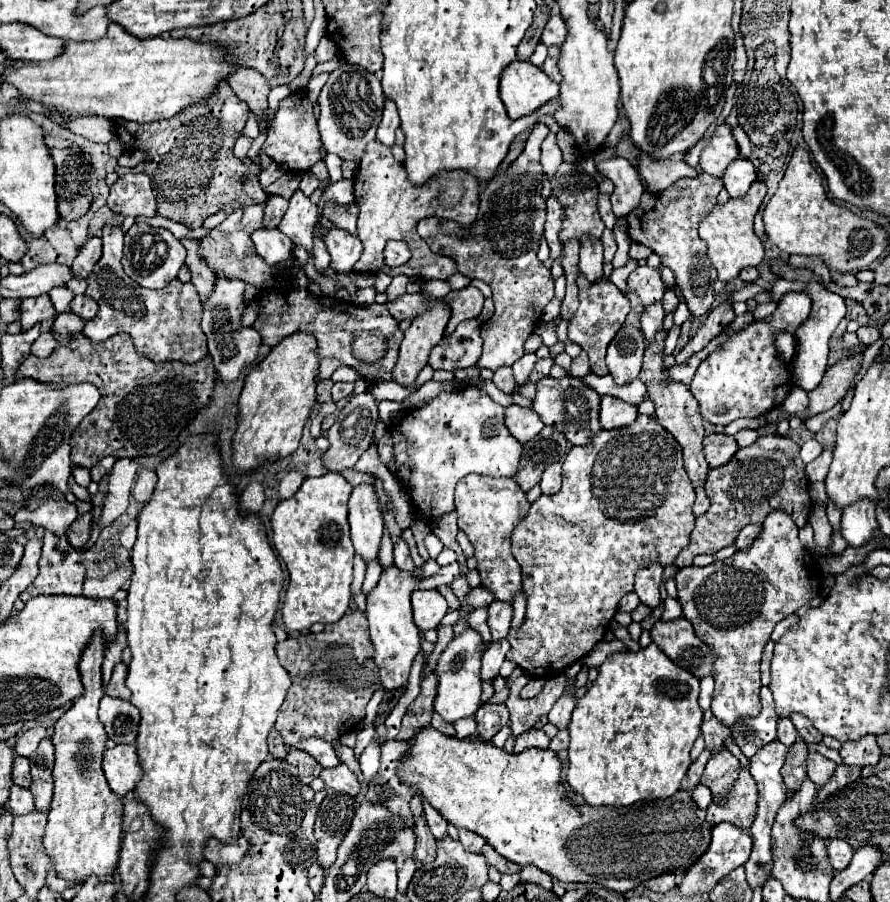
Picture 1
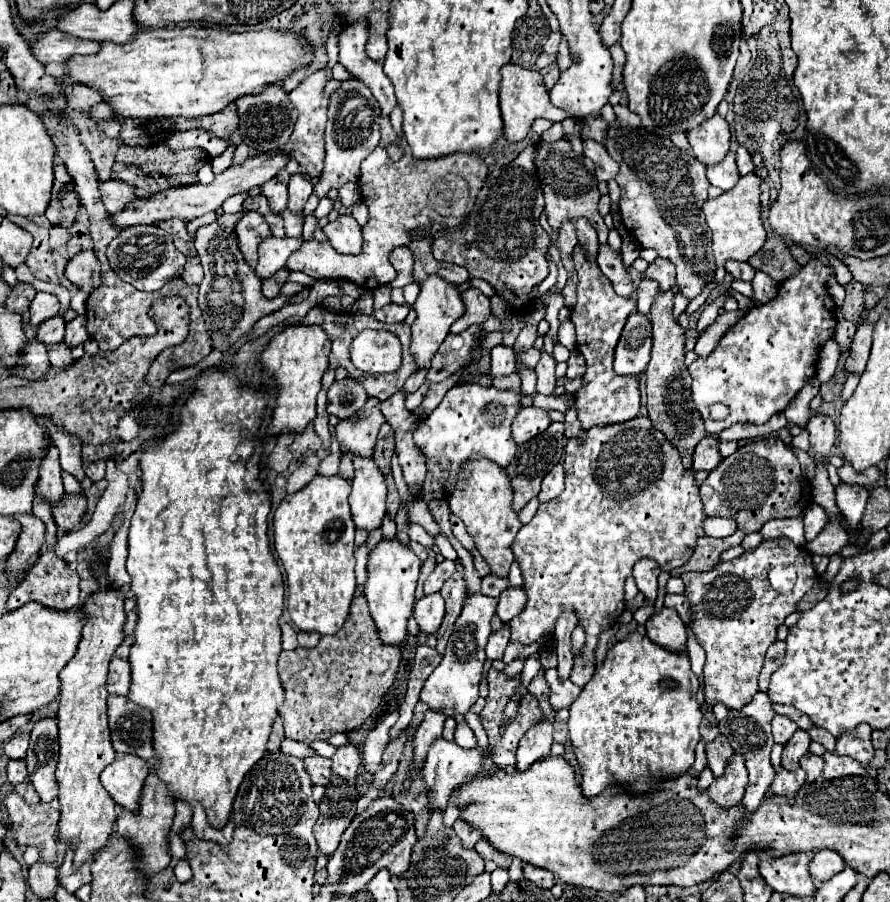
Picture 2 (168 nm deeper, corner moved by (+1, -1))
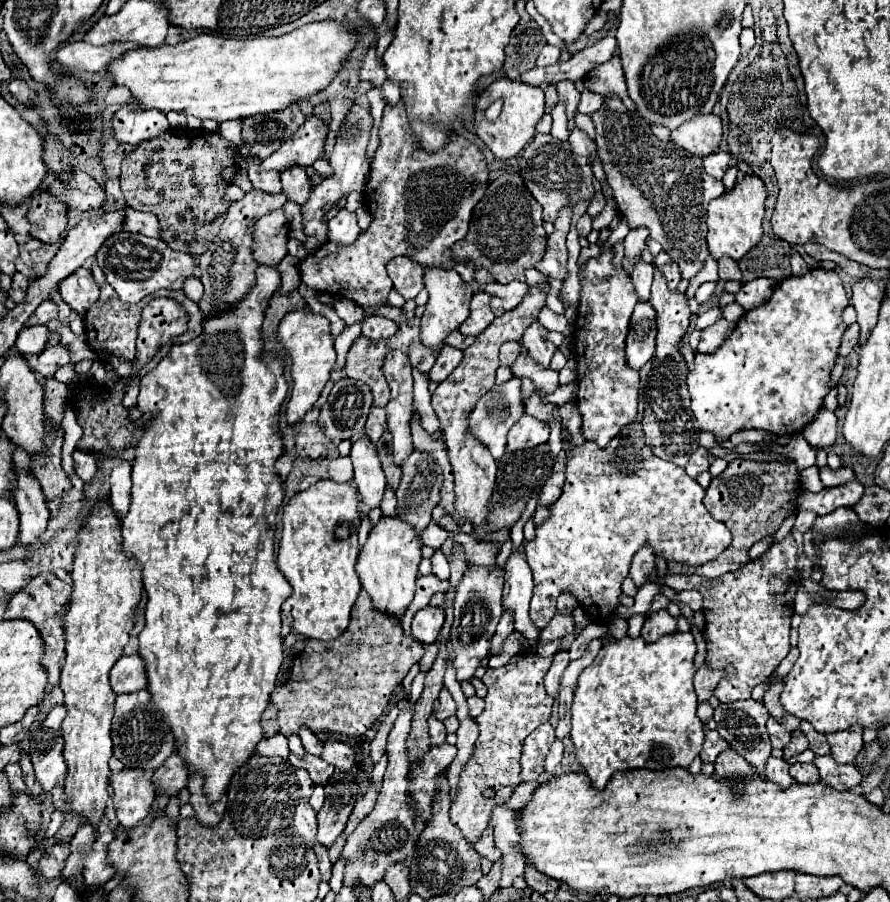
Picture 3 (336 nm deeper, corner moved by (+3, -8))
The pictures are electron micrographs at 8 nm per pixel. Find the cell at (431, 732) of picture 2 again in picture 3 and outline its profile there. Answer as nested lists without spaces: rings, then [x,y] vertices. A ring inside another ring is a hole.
[[[446,687],[440,691],[438,701],[440,701],[438,709],[432,713],[438,721],[444,721],[444,719],[448,719],[450,715],[454,715],[454,711],[456,711],[456,703],[454,703],[454,699],[452,699],[452,695],[448,693],[448,689],[446,689]]]

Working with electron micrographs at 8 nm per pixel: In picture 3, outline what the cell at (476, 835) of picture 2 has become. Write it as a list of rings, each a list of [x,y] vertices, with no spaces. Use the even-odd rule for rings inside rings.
[[[524,657],[524,659],[510,659],[508,665],[500,669],[488,669],[482,677],[484,685],[488,687],[486,707],[480,717],[476,717],[480,737],[476,741],[474,755],[466,765],[460,777],[460,791],[458,799],[450,807],[450,821],[462,831],[468,843],[476,843],[484,829],[488,827],[490,813],[496,803],[506,801],[514,787],[520,783],[520,751],[524,739],[540,725],[550,719],[554,699],[546,695],[544,689],[544,675],[552,665],[552,657]],[[484,789],[496,789],[496,801],[484,795]]]

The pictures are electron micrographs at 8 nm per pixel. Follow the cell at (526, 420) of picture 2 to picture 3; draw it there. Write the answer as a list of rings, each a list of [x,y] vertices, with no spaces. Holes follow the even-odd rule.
[[[524,415],[508,433],[508,451],[530,449],[540,443],[546,443],[550,427],[532,415]]]

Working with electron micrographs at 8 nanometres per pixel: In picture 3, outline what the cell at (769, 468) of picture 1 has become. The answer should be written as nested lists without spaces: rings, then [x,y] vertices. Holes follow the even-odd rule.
[[[734,459],[728,467],[712,479],[710,487],[704,495],[704,505],[708,513],[716,519],[726,523],[732,529],[734,541],[732,545],[712,559],[710,563],[698,567],[686,567],[686,573],[698,573],[700,577],[720,577],[724,573],[736,571],[746,565],[748,549],[778,531],[782,521],[796,511],[796,499],[800,495],[800,475],[798,467],[792,461],[752,461],[752,459]]]

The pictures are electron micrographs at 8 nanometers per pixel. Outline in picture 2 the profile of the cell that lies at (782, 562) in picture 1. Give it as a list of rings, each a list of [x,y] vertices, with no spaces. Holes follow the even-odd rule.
[[[788,538],[764,540],[758,548],[744,552],[740,558],[720,562],[712,572],[684,572],[680,576],[686,584],[686,598],[694,608],[694,622],[690,628],[698,636],[698,644],[706,650],[704,682],[706,702],[722,702],[726,708],[742,708],[758,692],[758,676],[764,664],[764,656],[770,644],[776,642],[778,626],[784,624],[786,616],[796,610],[798,600],[816,584],[816,572],[812,568],[812,556],[792,544]]]

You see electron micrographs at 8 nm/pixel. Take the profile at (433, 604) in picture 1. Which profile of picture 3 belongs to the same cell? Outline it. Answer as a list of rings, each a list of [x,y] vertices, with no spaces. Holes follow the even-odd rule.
[[[424,607],[420,611],[416,611],[414,615],[414,621],[412,621],[412,635],[424,643],[424,645],[430,645],[436,641],[440,629],[442,629],[442,623],[444,623],[444,611],[442,607]]]

